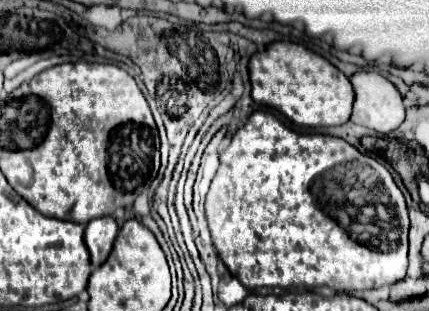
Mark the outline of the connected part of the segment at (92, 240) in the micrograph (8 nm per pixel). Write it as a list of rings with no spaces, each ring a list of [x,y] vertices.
[[[112,216],[96,218],[86,226],[84,240],[86,240],[86,246],[90,250],[92,268],[98,268],[108,258],[116,234],[118,234],[118,224]]]

